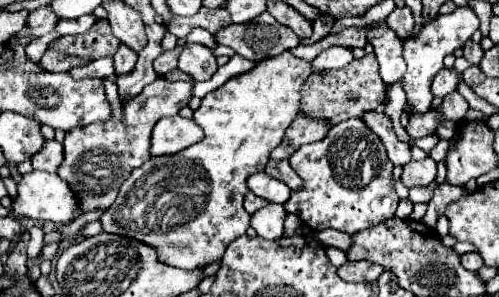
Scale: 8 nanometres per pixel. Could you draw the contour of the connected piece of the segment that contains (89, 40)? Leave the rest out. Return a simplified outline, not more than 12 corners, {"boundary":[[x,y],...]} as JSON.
{"boundary":[[108,20],[90,32],[62,36],[50,48],[96,60],[112,56],[118,40]]}

